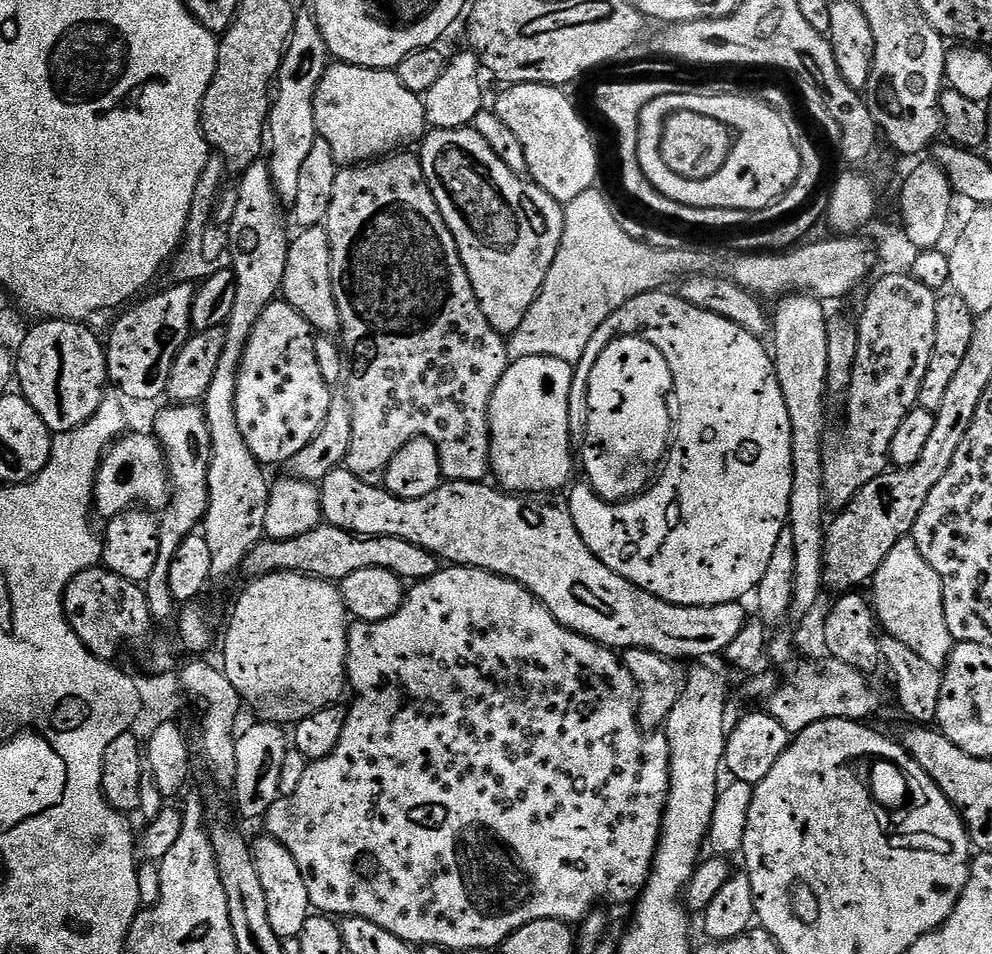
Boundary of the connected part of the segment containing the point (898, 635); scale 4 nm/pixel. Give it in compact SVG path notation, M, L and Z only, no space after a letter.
M911 538L900 540L898 546L894 546L890 554L886 554L886 562L882 562L877 570L871 581L871 588L879 627L887 635L914 650L918 658L930 662L930 666L943 669L952 653L954 641L950 630L946 630L942 582L938 574L930 570L930 562L922 558Z

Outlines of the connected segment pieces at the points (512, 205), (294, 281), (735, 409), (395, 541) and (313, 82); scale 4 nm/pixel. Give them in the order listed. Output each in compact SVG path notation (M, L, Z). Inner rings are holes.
M475 127L455 128L454 130L437 128L425 135L419 148L418 155L420 165L424 171L424 177L434 194L434 202L438 202L438 210L442 214L442 218L458 246L460 257L462 258L462 266L466 266L466 274L474 286L474 294L482 306L482 314L486 314L486 322L490 322L490 326L494 326L494 330L498 330L501 334L510 334L514 330L518 330L518 326L522 326L522 318L526 318L530 306L536 301L537 294L542 290L542 282L546 278L546 274L558 254L558 246L562 242L564 210L560 201L555 200L550 194L546 194L546 190L539 188L531 179L514 174L514 170L510 170L510 166L506 166L506 162L502 162L502 158L498 158L498 154L494 154L494 150L486 142L486 138L482 138L482 134L478 134Z
M327 227L306 228L291 237L286 258L286 274L282 289L283 303L294 306L316 334L340 332L338 302L332 285L332 255Z
M657 290L638 294L626 302L624 308L618 309L602 326L598 326L594 338L586 345L586 354L574 366L572 374L572 385L570 386L570 406L568 407L568 418L573 425L580 426L588 419L588 379L594 364L598 361L612 340L618 336L641 335L649 340L662 352L666 363L670 366L670 374L673 376L672 387L674 389L674 408L680 411L674 420L674 439L670 444L670 451L663 465L664 477L653 483L643 494L629 499L627 502L609 503L596 494L590 496L576 496L570 503L570 511L574 518L574 526L578 534L586 542L586 546L598 557L604 565L614 574L626 578L634 586L654 594L660 600L665 600L678 606L718 606L719 604L735 604L743 601L743 596L751 597L756 587L762 582L762 574L766 574L766 566L770 566L770 554L774 554L774 546L778 546L778 538L786 530L788 523L788 507L790 506L790 494L792 493L792 427L790 426L790 414L786 414L786 402L782 398L782 386L778 386L776 377L776 365L772 359L772 353L766 347L765 341L759 336L750 334L742 326L722 318L718 314L710 314L706 310L698 310L698 306L690 306L678 294L672 296L668 290Z
M321 526L313 528L312 531L302 534L293 540L265 539L257 544L256 549L249 554L244 562L243 571L245 573L249 572L249 577L252 578L259 578L269 572L298 572L318 580L339 582L350 574L354 574L358 570L366 570L367 568L381 568L387 572L392 572L404 582L419 582L436 573L438 560L437 557L427 552L424 548L419 548L397 536L370 536L365 538L351 532L344 532L340 528Z
M308 10L297 11L292 37L288 40L288 49L284 51L284 61L280 63L280 75L274 81L274 99L268 110L266 125L266 140L270 145L270 152L272 148L272 160L269 159L267 165L272 172L276 194L284 206L292 205L294 198L298 198L302 166L318 139L314 122L314 94L329 63L328 47L315 16Z

